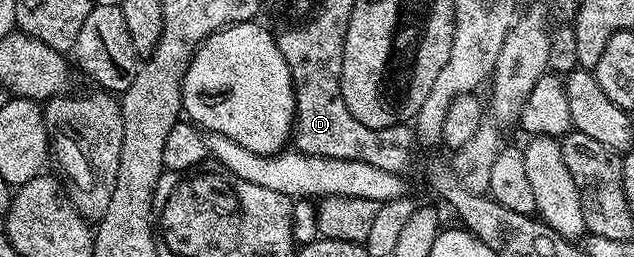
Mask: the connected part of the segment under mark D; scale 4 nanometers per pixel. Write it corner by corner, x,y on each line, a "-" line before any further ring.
338,42
338,62
314,62
314,58
310,58
310,62
298,62
298,66
286,62
293,76
295,149
308,155
368,161
387,169
406,163
416,142
411,127
403,124
384,129
368,128
356,120
344,104
342,74
334,74
334,70
343,70
343,46
344,42

